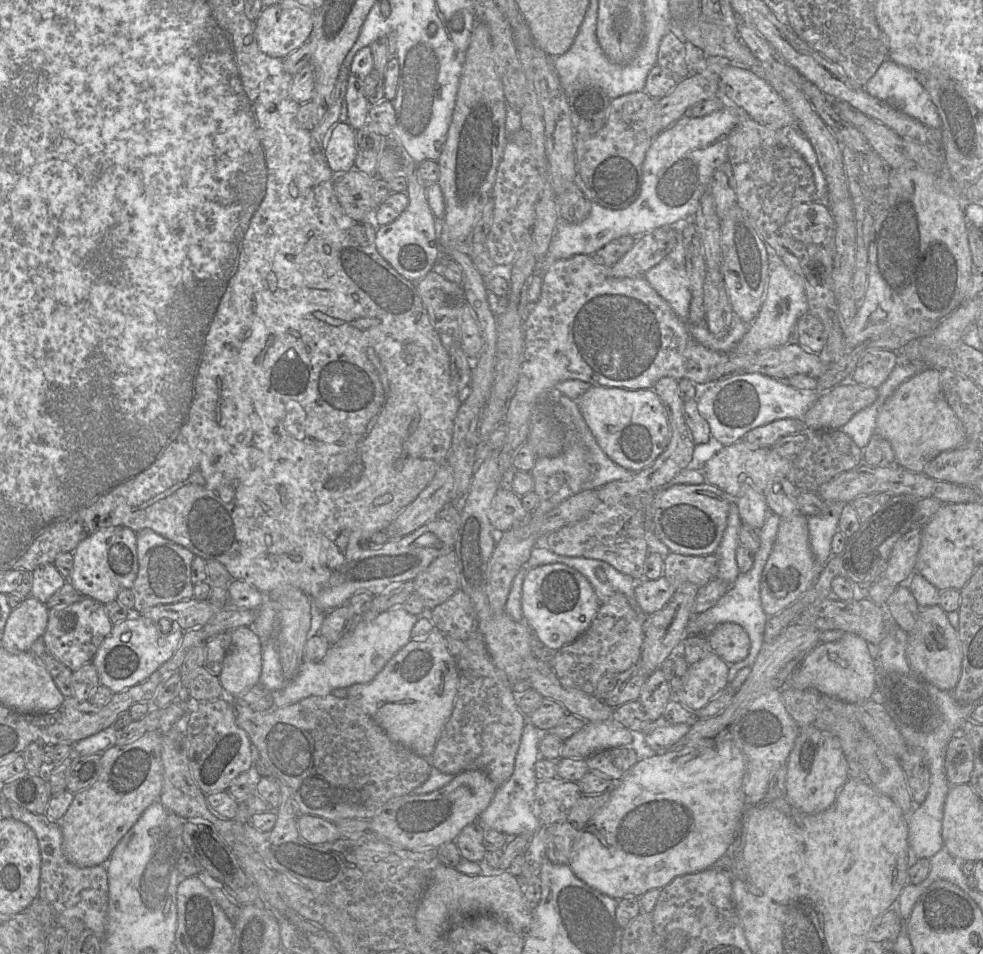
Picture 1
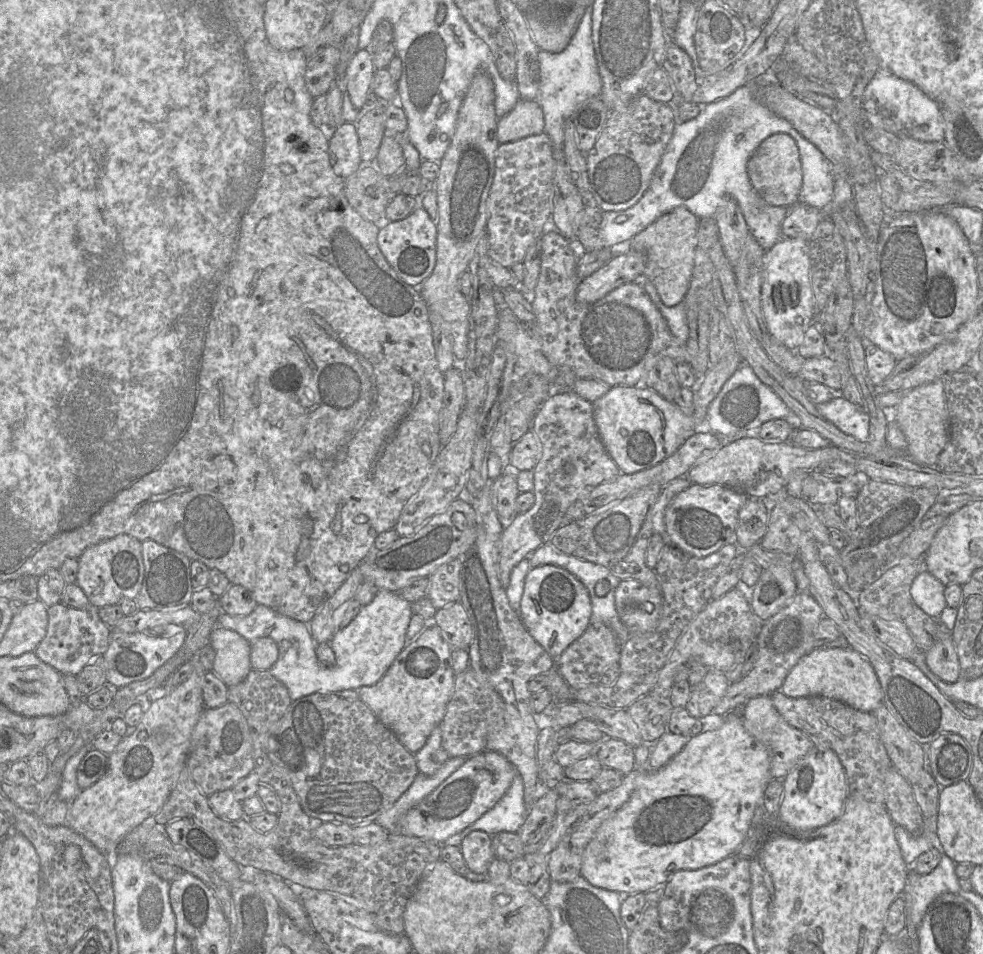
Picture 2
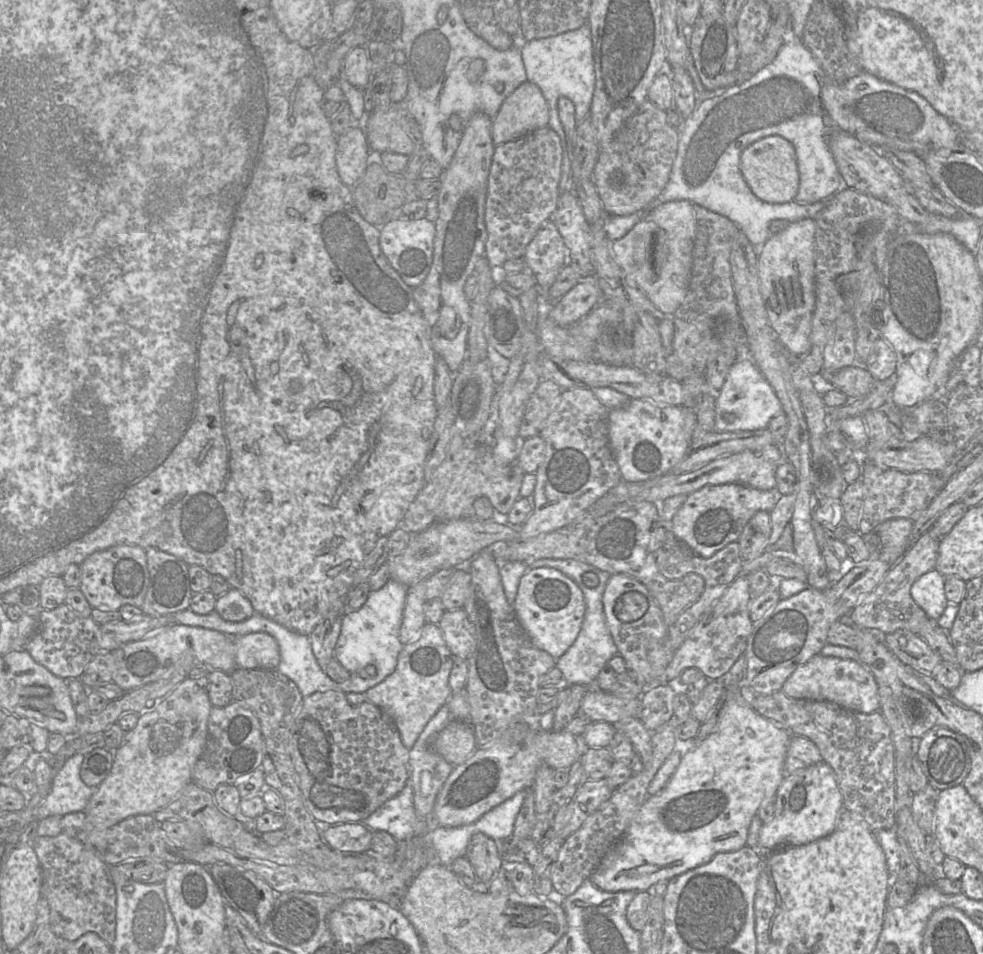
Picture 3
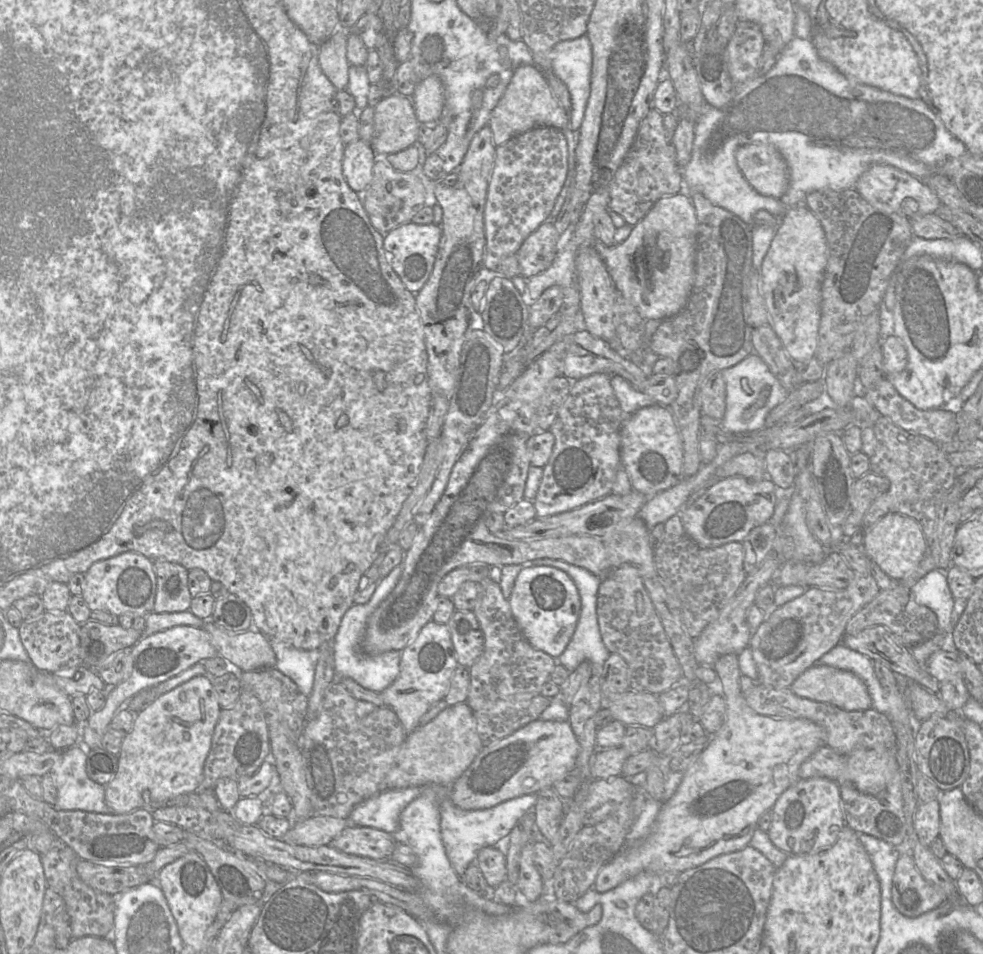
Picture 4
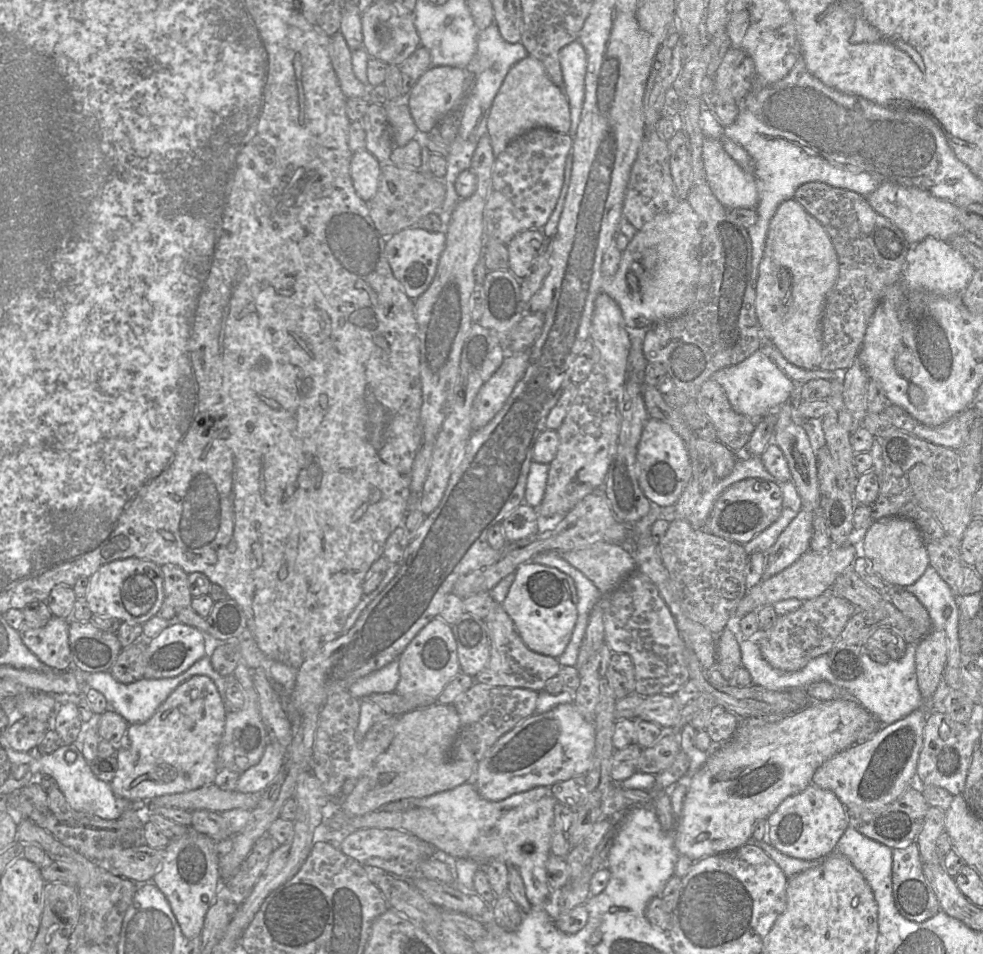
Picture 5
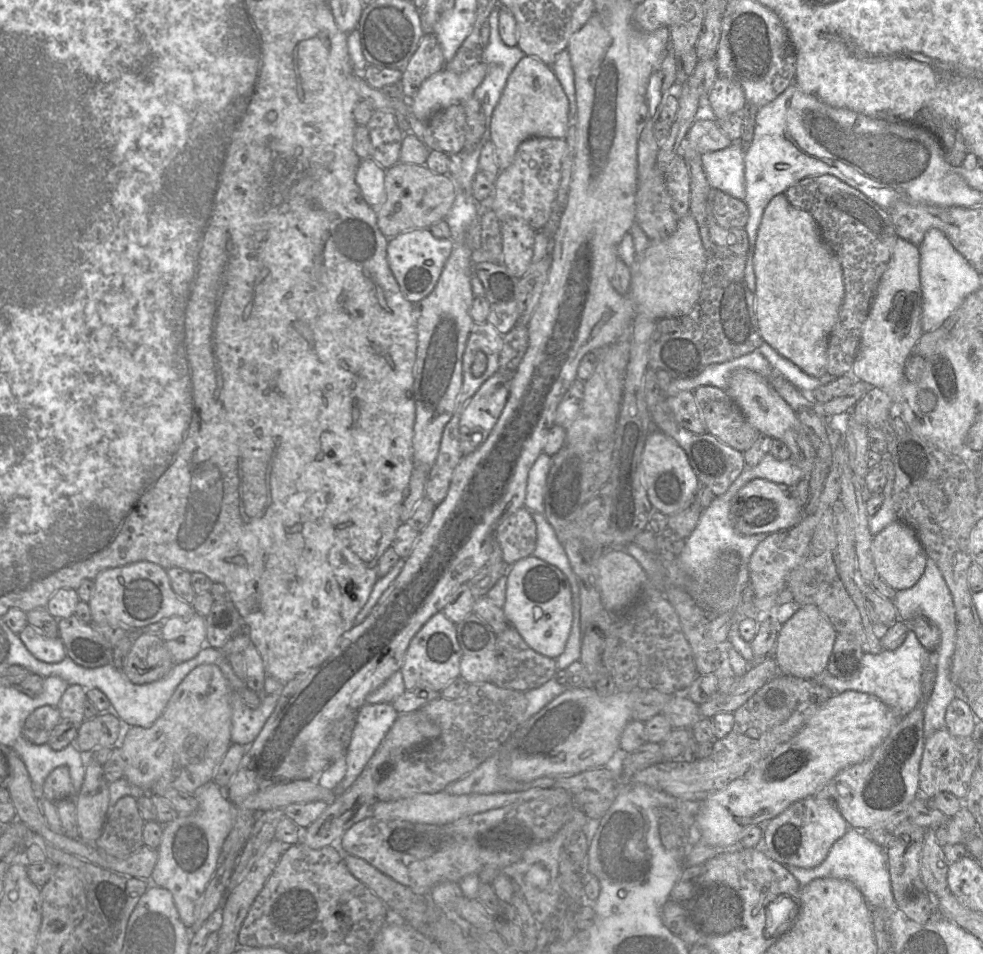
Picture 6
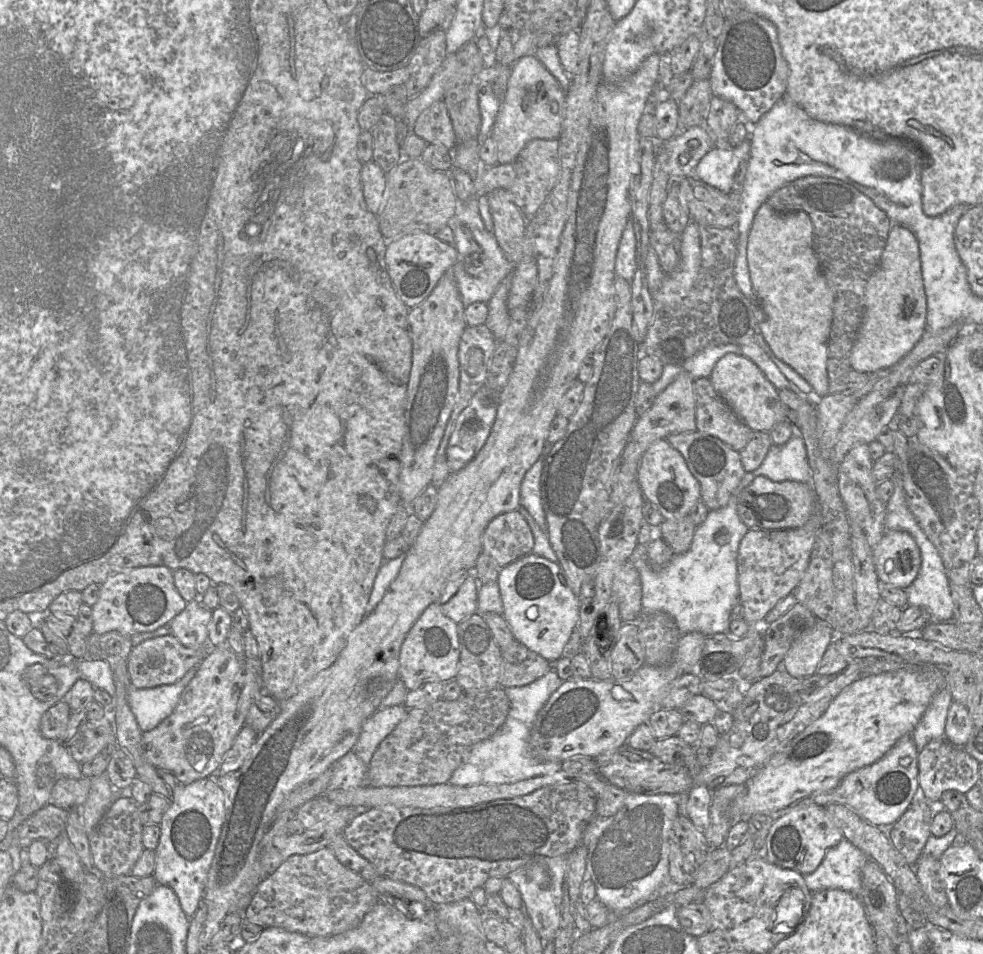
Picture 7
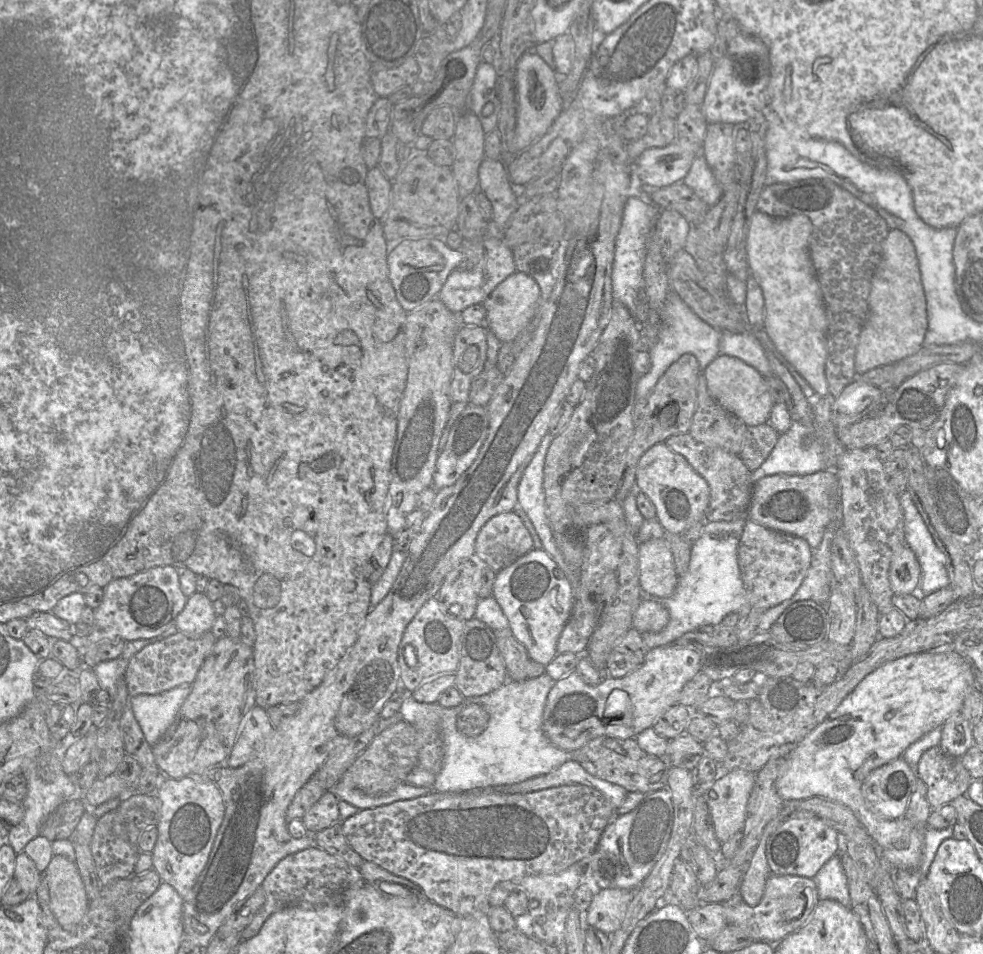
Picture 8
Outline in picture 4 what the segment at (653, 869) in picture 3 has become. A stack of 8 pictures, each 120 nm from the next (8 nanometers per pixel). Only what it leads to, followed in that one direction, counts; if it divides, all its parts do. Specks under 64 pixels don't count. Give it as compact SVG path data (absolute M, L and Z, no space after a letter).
M738 655L721 656L713 667L719 678L718 689L726 703L726 718L706 750L684 773L677 792L663 803L650 834L641 842L626 845L598 873L594 889L607 892L642 872L667 874L683 872L711 859L739 851L749 845L763 813L771 810L781 794L799 779L801 764L824 745L824 732L807 719L775 719L754 712L746 703L740 688Z

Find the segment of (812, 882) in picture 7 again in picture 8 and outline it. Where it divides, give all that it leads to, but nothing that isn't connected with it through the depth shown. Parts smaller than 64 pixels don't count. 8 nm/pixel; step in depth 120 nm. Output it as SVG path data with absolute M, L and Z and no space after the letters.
M839 854L821 867L814 880L820 900L836 900L845 907L851 907L847 878Z

